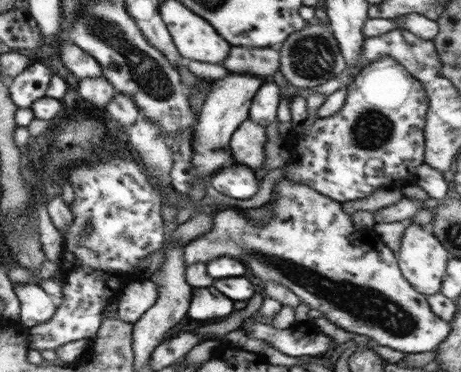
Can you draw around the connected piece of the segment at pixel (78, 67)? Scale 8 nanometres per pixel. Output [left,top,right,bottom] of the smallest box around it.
[59,40,104,80]

